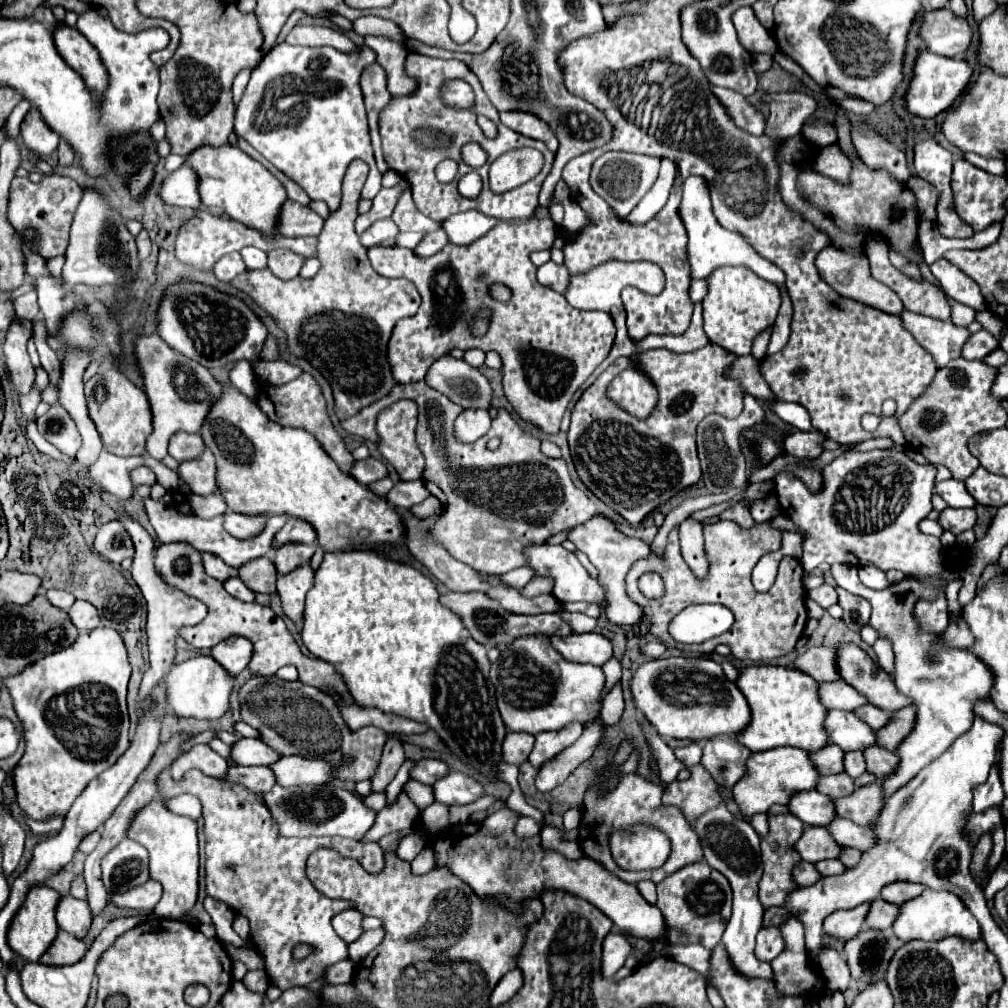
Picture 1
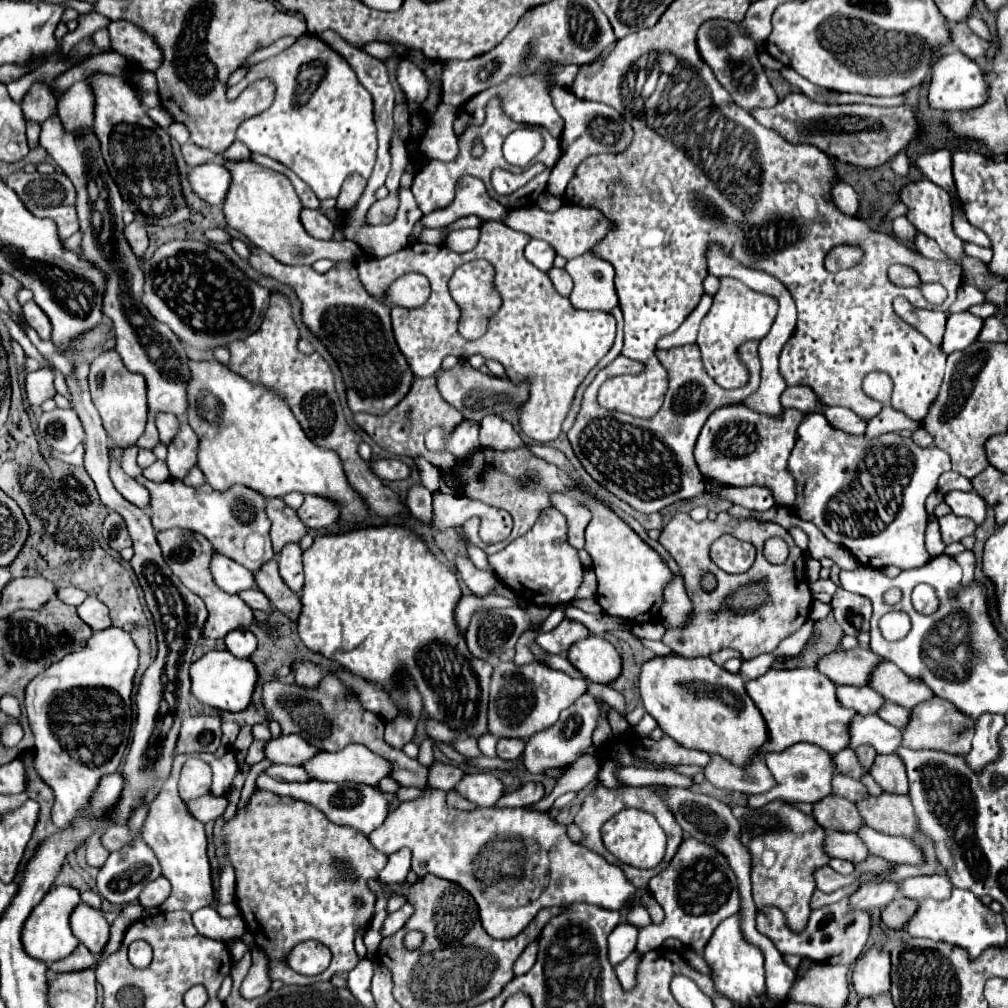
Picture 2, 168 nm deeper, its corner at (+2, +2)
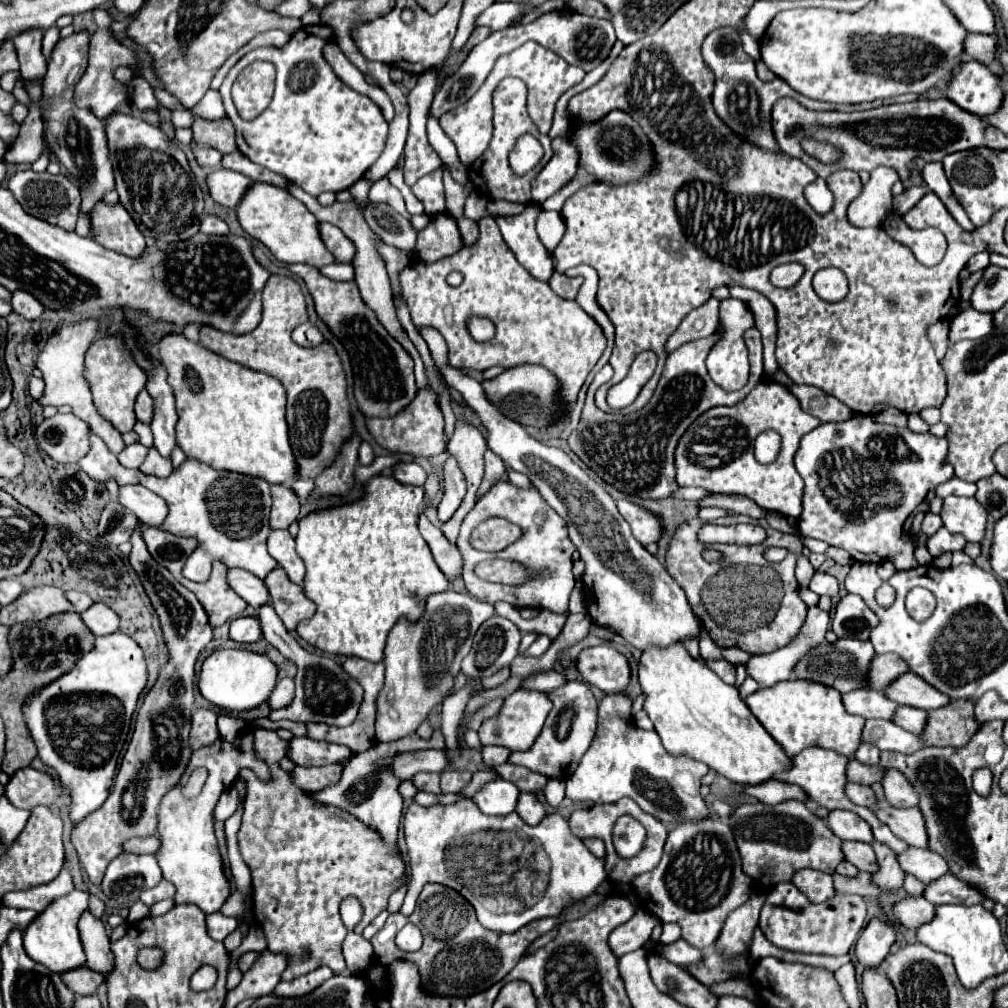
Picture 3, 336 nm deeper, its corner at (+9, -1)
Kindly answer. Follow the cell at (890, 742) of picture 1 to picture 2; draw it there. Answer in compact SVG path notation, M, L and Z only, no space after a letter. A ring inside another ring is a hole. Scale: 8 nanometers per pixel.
M934 696L912 708L910 724L902 728L902 746L914 750L928 748L928 750L940 750L950 754L966 754L970 752L972 736L974 736L974 722L964 714L960 714L950 702Z

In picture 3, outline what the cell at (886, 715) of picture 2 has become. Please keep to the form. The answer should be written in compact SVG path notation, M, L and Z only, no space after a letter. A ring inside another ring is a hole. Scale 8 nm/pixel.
M899 707L893 721L897 725L901 725L903 729L921 735L923 733L923 727L927 725L927 711L915 709L915 707Z

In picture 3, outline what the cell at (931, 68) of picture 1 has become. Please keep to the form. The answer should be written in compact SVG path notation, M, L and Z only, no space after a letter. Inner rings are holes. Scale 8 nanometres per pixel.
M967 61L949 83L947 97L961 109L979 117L987 117L999 111L1005 93L999 77L991 73L989 67L981 65L979 61Z

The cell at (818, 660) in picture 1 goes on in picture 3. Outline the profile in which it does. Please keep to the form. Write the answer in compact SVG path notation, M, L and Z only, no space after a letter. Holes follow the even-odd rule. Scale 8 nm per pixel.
M895 653L875 655L875 659L871 663L871 671L869 671L871 689L885 691L889 683L893 683L899 675L903 675L907 671L909 671L909 667L907 667L907 663L903 663L903 659L899 659L899 655L895 655Z

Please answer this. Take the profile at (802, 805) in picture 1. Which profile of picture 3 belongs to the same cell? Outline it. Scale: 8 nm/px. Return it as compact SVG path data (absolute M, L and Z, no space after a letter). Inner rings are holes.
M835 809L829 813L827 823L829 823L831 831L843 841L863 841L863 843L873 841L873 833L871 833L869 823L863 821L857 813Z

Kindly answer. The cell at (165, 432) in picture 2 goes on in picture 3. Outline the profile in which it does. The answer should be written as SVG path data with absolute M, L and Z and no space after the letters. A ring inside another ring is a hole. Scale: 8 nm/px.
M145 389L137 395L135 415L137 415L137 419L141 419L143 423L151 423L151 419L153 419L153 399L151 399L151 395L149 395Z

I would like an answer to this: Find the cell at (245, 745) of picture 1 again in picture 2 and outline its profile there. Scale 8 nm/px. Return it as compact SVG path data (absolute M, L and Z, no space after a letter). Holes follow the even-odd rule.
M296 734L270 738L264 748L264 756L272 764L296 764L296 766L312 758L316 752L318 752L316 748L312 748L306 740L302 740Z

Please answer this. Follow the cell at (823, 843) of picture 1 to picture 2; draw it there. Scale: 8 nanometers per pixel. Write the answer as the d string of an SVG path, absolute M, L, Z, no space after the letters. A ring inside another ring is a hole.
M830 832L826 834L826 840L822 844L822 850L830 856L830 858L840 858L840 860L848 860L848 862L862 862L868 856L866 846L858 840L856 834L848 834L848 832Z

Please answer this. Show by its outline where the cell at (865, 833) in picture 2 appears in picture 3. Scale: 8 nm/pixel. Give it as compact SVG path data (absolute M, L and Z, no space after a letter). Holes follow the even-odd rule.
M909 847L905 853L899 855L899 863L901 863L905 873L915 875L925 885L935 881L935 879L939 879L941 875L949 873L947 861L943 857L939 857L939 855L935 855L929 849Z

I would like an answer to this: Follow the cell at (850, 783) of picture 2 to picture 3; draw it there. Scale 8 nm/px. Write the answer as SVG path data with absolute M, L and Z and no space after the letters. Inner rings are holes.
M849 783L847 785L847 797L857 803L857 805L865 805L865 807L875 807L877 805L877 797L873 793L871 787L867 785L859 785L859 783Z

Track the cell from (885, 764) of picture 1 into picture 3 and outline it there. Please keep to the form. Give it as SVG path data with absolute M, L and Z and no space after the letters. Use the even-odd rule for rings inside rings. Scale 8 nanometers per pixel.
M887 769L883 777L883 789L885 789L885 799L893 807L917 807L919 805L919 795L915 787L911 787L909 779L895 769Z

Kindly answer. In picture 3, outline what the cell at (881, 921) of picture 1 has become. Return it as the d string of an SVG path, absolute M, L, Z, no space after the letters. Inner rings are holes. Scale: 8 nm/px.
M907 897L895 903L893 915L903 927L921 927L923 923L929 923L933 919L935 905L923 897Z

